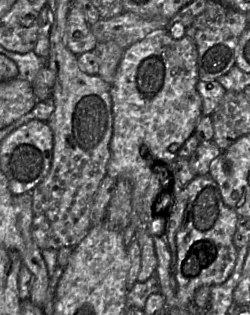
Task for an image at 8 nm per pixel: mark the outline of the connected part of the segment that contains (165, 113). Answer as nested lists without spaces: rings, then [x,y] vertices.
[[[159,29],[124,50],[111,84],[113,133],[109,144],[111,157],[106,174],[116,180],[127,179],[132,186],[131,222],[135,228],[135,239],[141,249],[141,269],[137,278],[138,282],[145,282],[156,274],[158,259],[150,228],[154,218],[154,204],[161,190],[166,189],[164,182],[171,174],[171,170],[167,166],[178,158],[178,151],[194,134],[196,125],[202,116],[202,99],[196,89],[200,80],[197,58],[197,46],[192,38],[184,35],[175,39],[167,33],[166,29]]]

